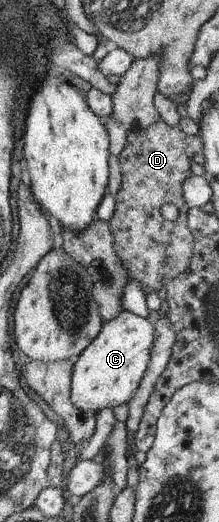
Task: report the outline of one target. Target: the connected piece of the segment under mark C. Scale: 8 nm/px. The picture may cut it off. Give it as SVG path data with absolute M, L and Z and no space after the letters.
M129 310L105 321L101 335L76 359L72 379L75 405L82 410L99 413L113 407L118 411L123 403L130 403L152 365L155 335L154 323L149 318Z

